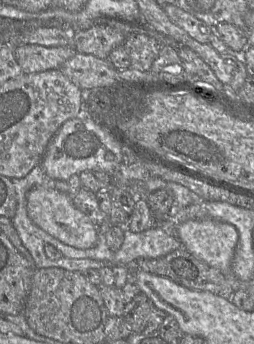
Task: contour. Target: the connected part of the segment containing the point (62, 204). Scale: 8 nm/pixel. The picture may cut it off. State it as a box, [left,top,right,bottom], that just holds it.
[27,187,98,249]

